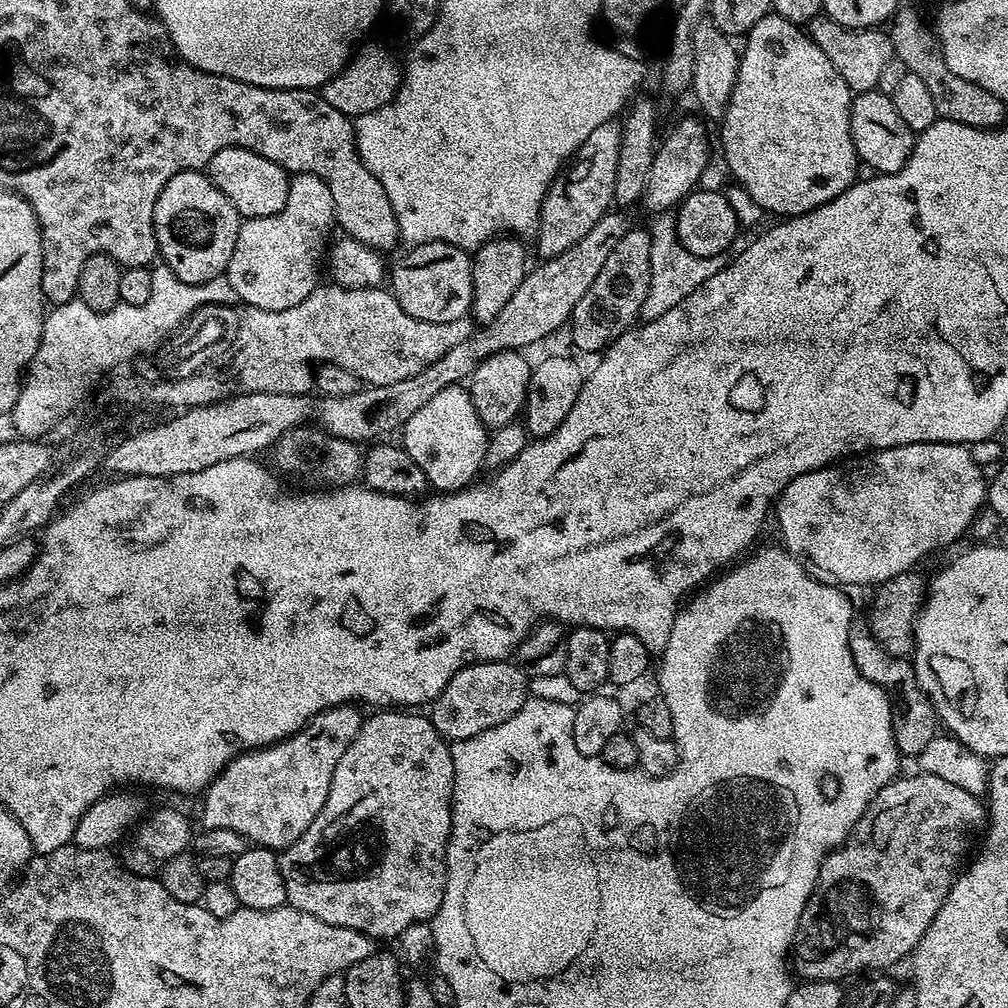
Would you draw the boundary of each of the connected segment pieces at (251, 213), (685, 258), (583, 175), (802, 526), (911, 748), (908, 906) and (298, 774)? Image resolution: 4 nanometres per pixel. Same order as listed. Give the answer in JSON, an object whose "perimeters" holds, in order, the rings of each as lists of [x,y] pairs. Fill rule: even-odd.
{"perimeters":[[[[223,148],[210,158],[206,175],[212,184],[234,206],[241,218],[262,219],[276,218],[287,202],[289,173],[282,166],[262,158],[254,150],[245,148]]],[[[671,211],[661,212],[653,220],[656,221],[650,224],[652,234],[650,282],[639,314],[639,319],[644,322],[658,319],[662,314],[666,314],[666,310],[674,310],[674,306],[678,306],[678,302],[682,302],[695,288],[702,286],[702,282],[714,278],[714,274],[718,274],[718,270],[722,270],[730,263],[727,255],[698,257],[690,250],[684,249],[676,233],[675,215]]],[[[613,118],[590,130],[586,142],[582,142],[580,149],[571,157],[570,167],[563,173],[562,179],[549,183],[548,193],[538,207],[538,223],[534,229],[536,252],[540,258],[551,258],[570,250],[570,246],[585,238],[594,224],[613,207],[618,150],[622,142],[620,125],[621,121]]],[[[903,444],[897,448],[882,448],[867,454],[856,454],[851,458],[841,459],[835,464],[825,464],[818,470],[810,470],[798,478],[794,478],[780,491],[774,501],[774,520],[780,527],[780,536],[783,547],[787,548],[793,556],[803,558],[809,565],[817,564],[824,572],[833,576],[833,581],[844,584],[872,584],[879,586],[885,580],[894,578],[903,572],[913,571],[923,556],[931,554],[935,548],[944,548],[952,544],[972,524],[972,519],[986,504],[986,472],[985,469],[974,462],[971,447],[962,444]]],[[[872,634],[853,635],[848,645],[860,673],[880,685],[885,692],[898,701],[898,715],[894,720],[896,745],[900,747],[905,757],[916,758],[929,745],[930,740],[938,734],[938,708],[937,705],[932,705],[931,698],[920,689],[922,680],[915,667],[905,657],[895,656],[894,653],[888,652]],[[898,699],[900,699],[900,704]]],[[[915,774],[916,776],[904,776],[890,781],[879,794],[872,799],[872,804],[862,814],[852,833],[844,839],[839,848],[832,849],[824,857],[820,867],[820,876],[816,880],[816,888],[810,894],[806,906],[802,910],[800,925],[796,931],[794,941],[794,968],[797,973],[801,972],[805,981],[809,980],[834,980],[843,981],[843,976],[852,976],[855,972],[864,972],[867,968],[880,968],[876,970],[888,970],[891,964],[896,964],[900,959],[911,957],[915,952],[922,934],[934,922],[934,914],[942,906],[946,894],[950,894],[952,884],[962,871],[965,863],[964,855],[972,848],[972,839],[976,836],[976,831],[981,831],[982,825],[986,820],[986,808],[982,803],[981,797],[974,793],[967,793],[959,786],[954,786],[951,782],[946,782],[943,778],[928,776],[925,774]]],[[[340,704],[336,708],[328,708],[325,712],[319,712],[309,724],[304,728],[299,728],[293,736],[288,736],[284,740],[279,740],[276,744],[269,744],[266,748],[253,748],[251,750],[241,751],[232,759],[228,765],[217,774],[215,780],[208,785],[203,793],[204,799],[204,825],[205,829],[209,828],[229,828],[238,834],[242,834],[244,839],[253,845],[261,848],[270,848],[273,850],[283,850],[289,848],[294,842],[298,842],[298,838],[302,838],[302,834],[306,834],[306,830],[310,830],[310,822],[314,822],[314,818],[318,818],[318,810],[322,810],[322,806],[326,806],[326,794],[330,794],[330,778],[334,778],[334,766],[338,766],[338,758],[342,758],[342,754],[346,754],[346,746],[350,746],[350,742],[354,742],[354,738],[358,734],[362,723],[361,709],[350,704]]]]}

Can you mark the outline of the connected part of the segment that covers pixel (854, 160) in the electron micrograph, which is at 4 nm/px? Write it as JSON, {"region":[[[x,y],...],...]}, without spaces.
{"region":[[[769,14],[764,16],[743,37],[742,51],[739,53],[740,69],[736,75],[736,85],[732,91],[732,97],[725,110],[720,128],[720,140],[724,143],[724,160],[728,163],[728,168],[732,171],[732,176],[748,191],[748,196],[760,208],[765,208],[768,212],[773,212],[776,218],[787,218],[790,216],[801,216],[842,194],[851,184],[855,184],[858,179],[858,157],[854,150],[854,142],[850,134],[850,106],[852,105],[853,91],[846,86],[842,74],[834,70],[830,58],[818,50],[818,46],[812,41],[812,37],[801,25],[792,24],[786,18]]]}

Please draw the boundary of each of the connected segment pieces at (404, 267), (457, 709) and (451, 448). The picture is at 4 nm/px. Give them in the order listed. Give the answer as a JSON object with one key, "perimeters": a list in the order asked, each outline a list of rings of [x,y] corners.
{"perimeters":[[[[430,241],[407,249],[408,253],[390,268],[390,291],[398,306],[422,322],[454,322],[465,319],[472,307],[472,256],[446,242]]],[[[509,659],[467,664],[450,682],[430,708],[430,719],[440,734],[451,741],[474,737],[512,717],[530,698],[530,677],[523,667]]],[[[451,384],[444,390],[438,390],[438,394],[414,413],[414,418],[404,423],[402,435],[402,446],[422,470],[425,481],[441,493],[467,487],[481,475],[480,468],[485,467],[484,455],[490,432],[482,418],[478,418],[478,410],[474,410],[467,387]]]]}

